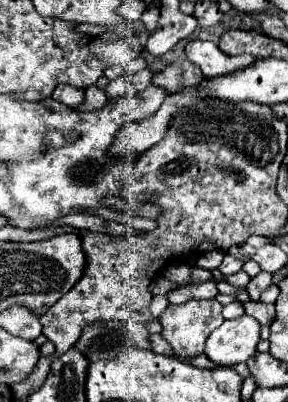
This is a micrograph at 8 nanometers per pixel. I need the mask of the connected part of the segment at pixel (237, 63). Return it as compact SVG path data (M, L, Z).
M194 40L186 46L186 56L190 62L194 62L208 78L214 76L224 76L232 74L236 70L244 70L246 66L258 62L258 58L250 54L240 54L240 56L228 56L218 50L216 44L204 42L204 40Z

